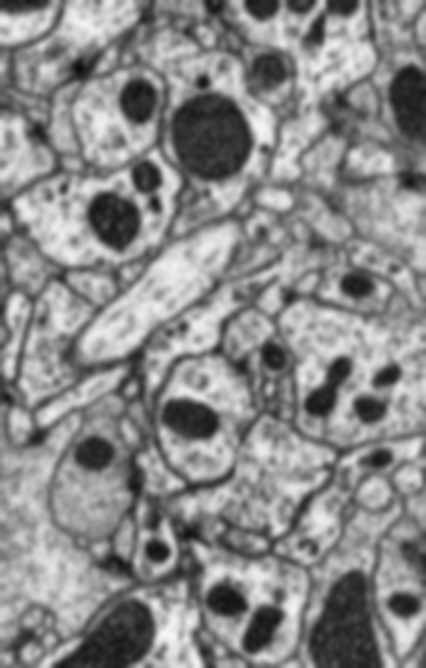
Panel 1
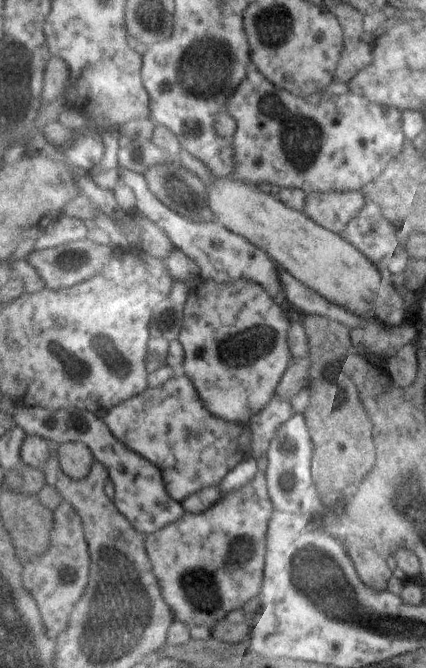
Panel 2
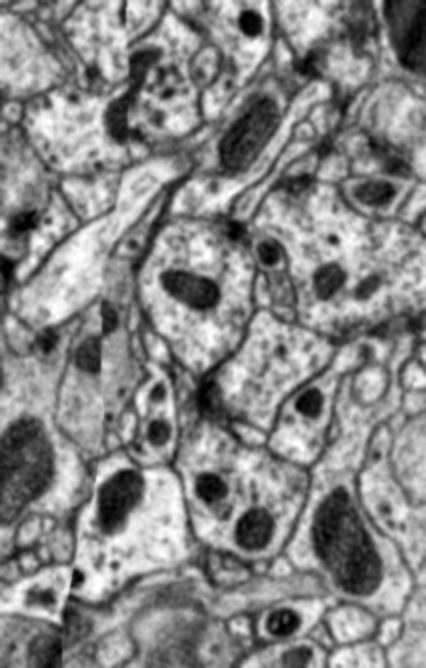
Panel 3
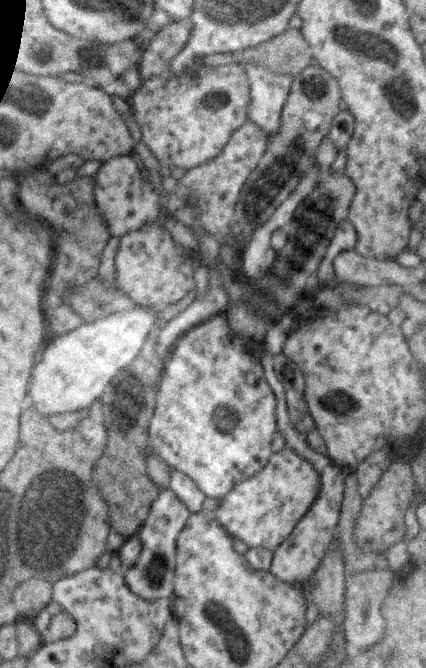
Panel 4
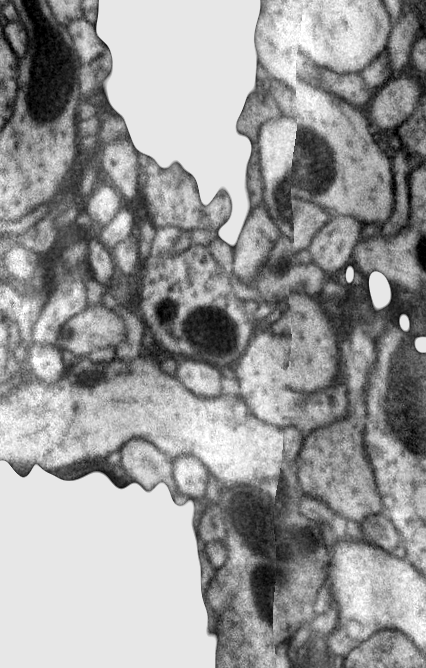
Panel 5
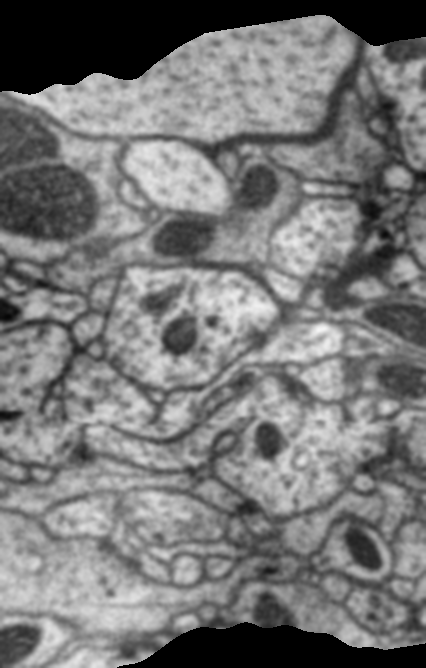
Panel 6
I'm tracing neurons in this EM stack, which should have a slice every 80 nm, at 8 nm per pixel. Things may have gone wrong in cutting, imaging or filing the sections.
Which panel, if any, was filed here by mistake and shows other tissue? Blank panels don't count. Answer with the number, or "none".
5

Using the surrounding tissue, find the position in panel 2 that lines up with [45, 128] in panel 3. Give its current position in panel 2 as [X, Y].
[368, 137]

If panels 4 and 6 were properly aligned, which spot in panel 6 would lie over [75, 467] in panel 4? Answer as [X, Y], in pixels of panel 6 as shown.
[91, 207]

